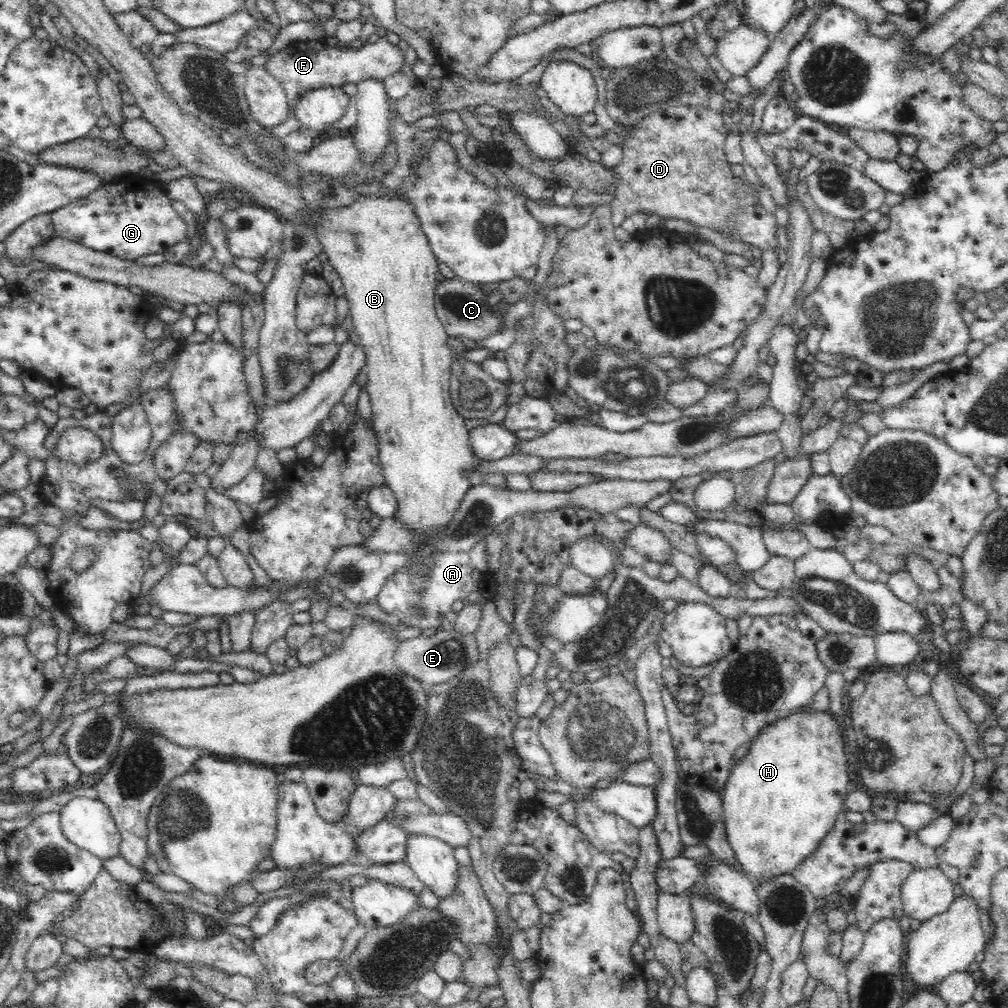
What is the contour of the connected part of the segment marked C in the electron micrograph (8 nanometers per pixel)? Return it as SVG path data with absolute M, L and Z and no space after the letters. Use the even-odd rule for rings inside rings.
M456 276L445 279L435 288L434 305L449 337L467 338L482 343L489 336L502 333L504 330L504 314L508 307L504 303L503 295L487 286L468 282Z

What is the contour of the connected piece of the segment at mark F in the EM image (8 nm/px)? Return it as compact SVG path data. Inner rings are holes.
M386 39L375 44L366 44L359 49L351 50L341 46L330 47L324 40L306 40L293 42L279 52L271 54L265 69L286 91L290 103L291 116L293 104L301 92L319 86L343 86L346 83L364 82L370 78L383 79L385 76L399 71L404 64L402 53Z

